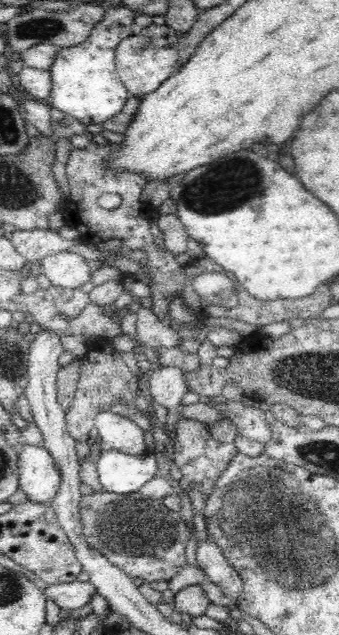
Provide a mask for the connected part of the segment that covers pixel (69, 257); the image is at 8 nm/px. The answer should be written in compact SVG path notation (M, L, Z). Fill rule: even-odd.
M69 251L48 256L41 265L51 285L62 289L80 289L93 274L86 259Z

